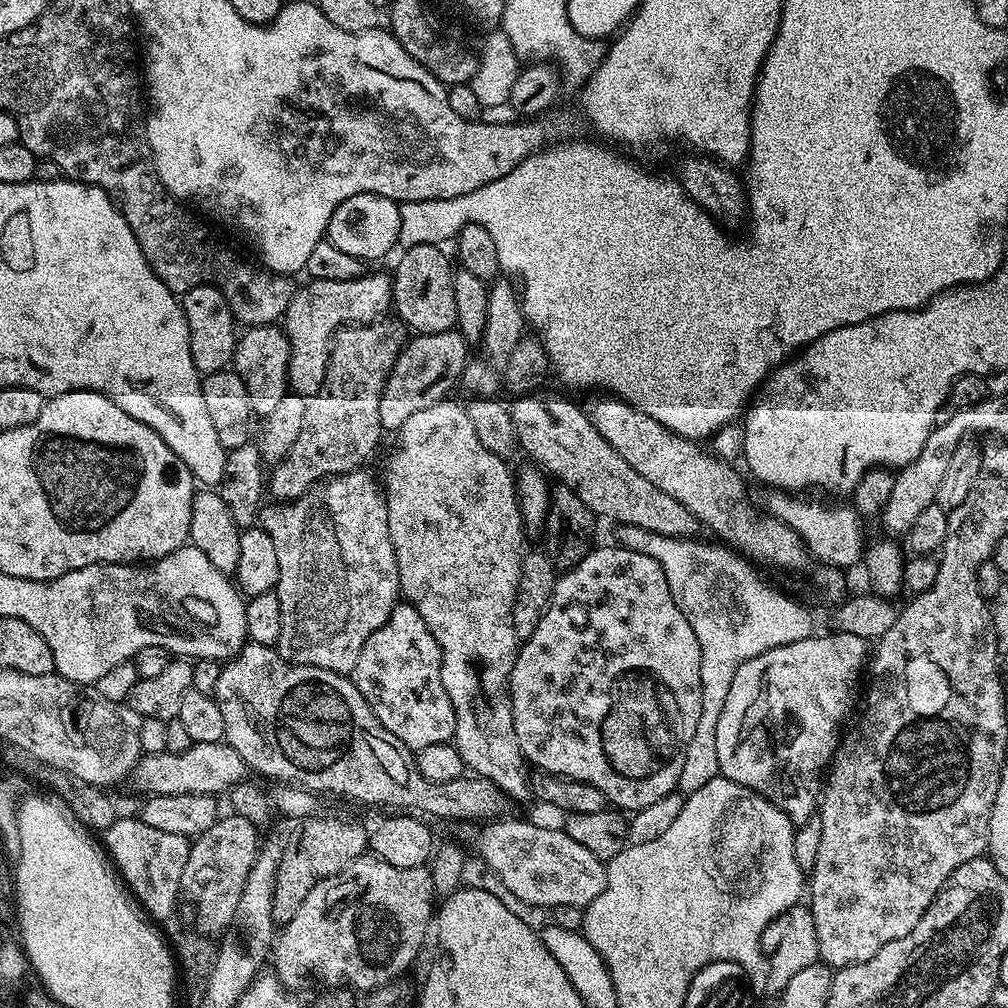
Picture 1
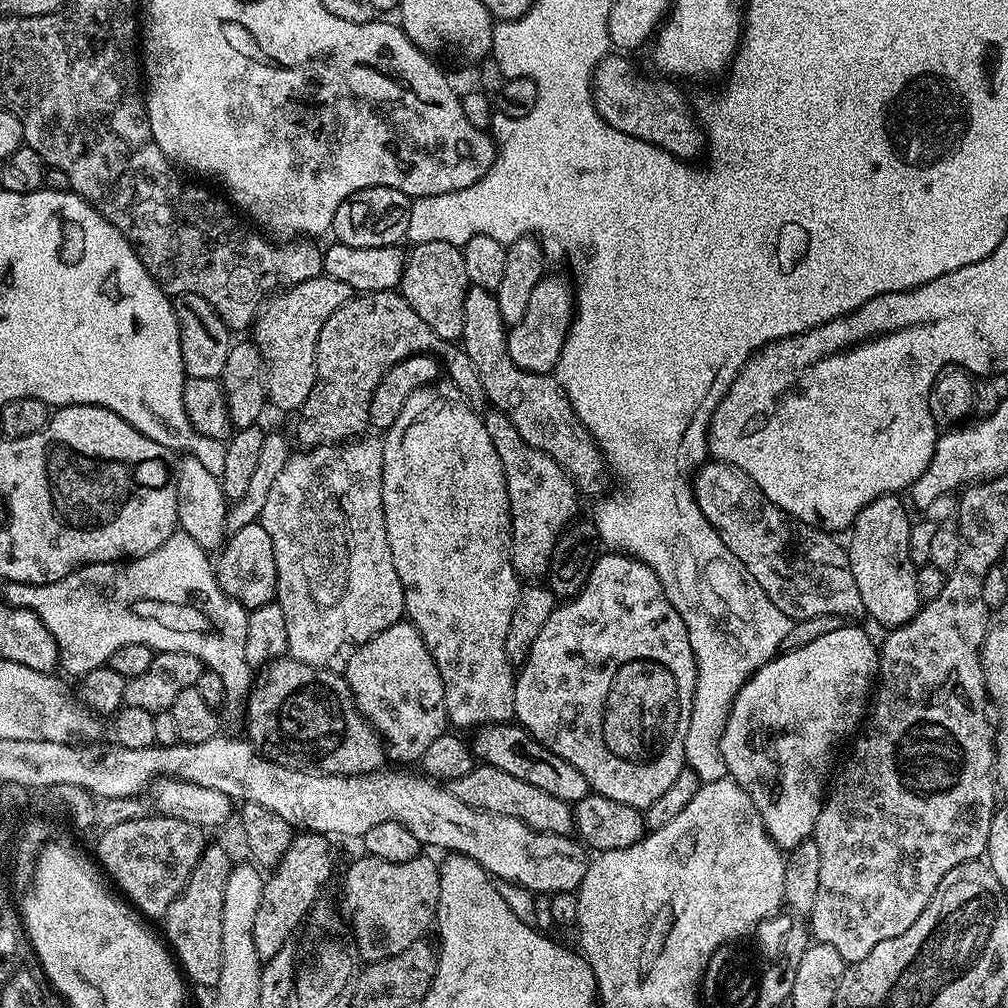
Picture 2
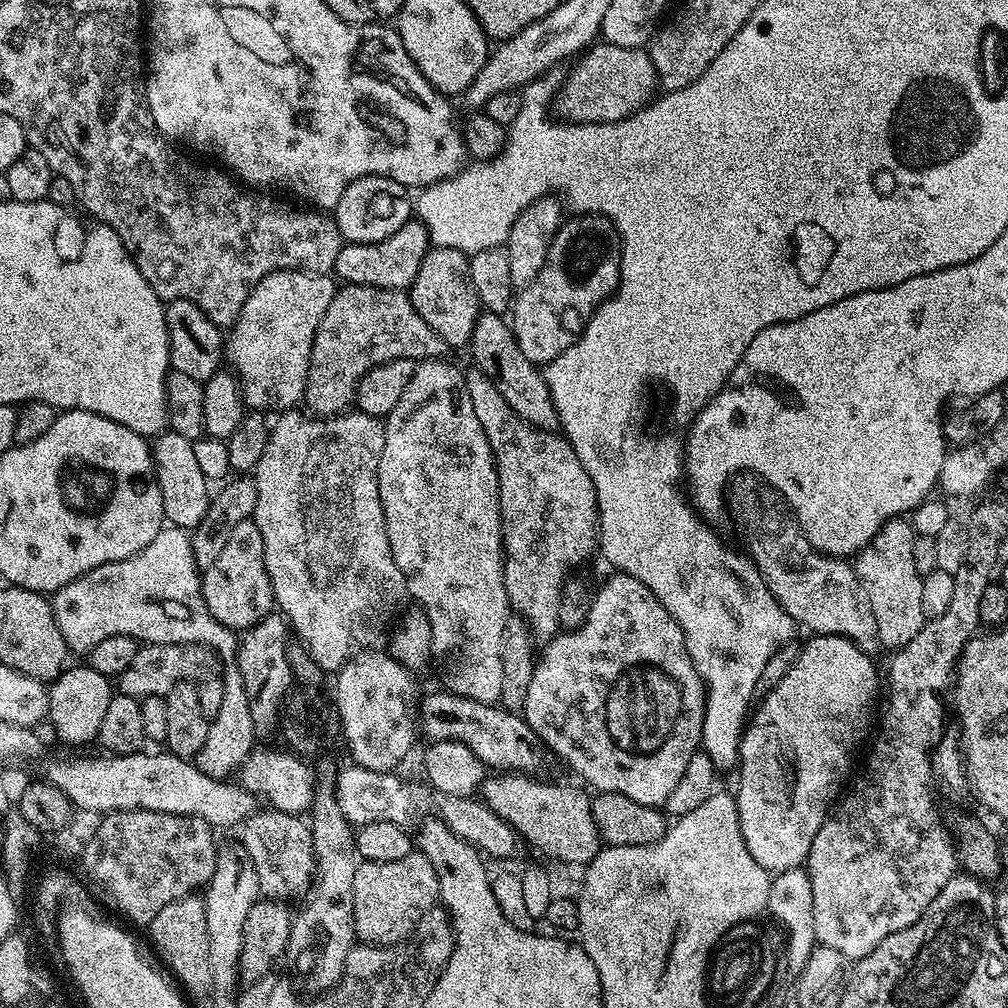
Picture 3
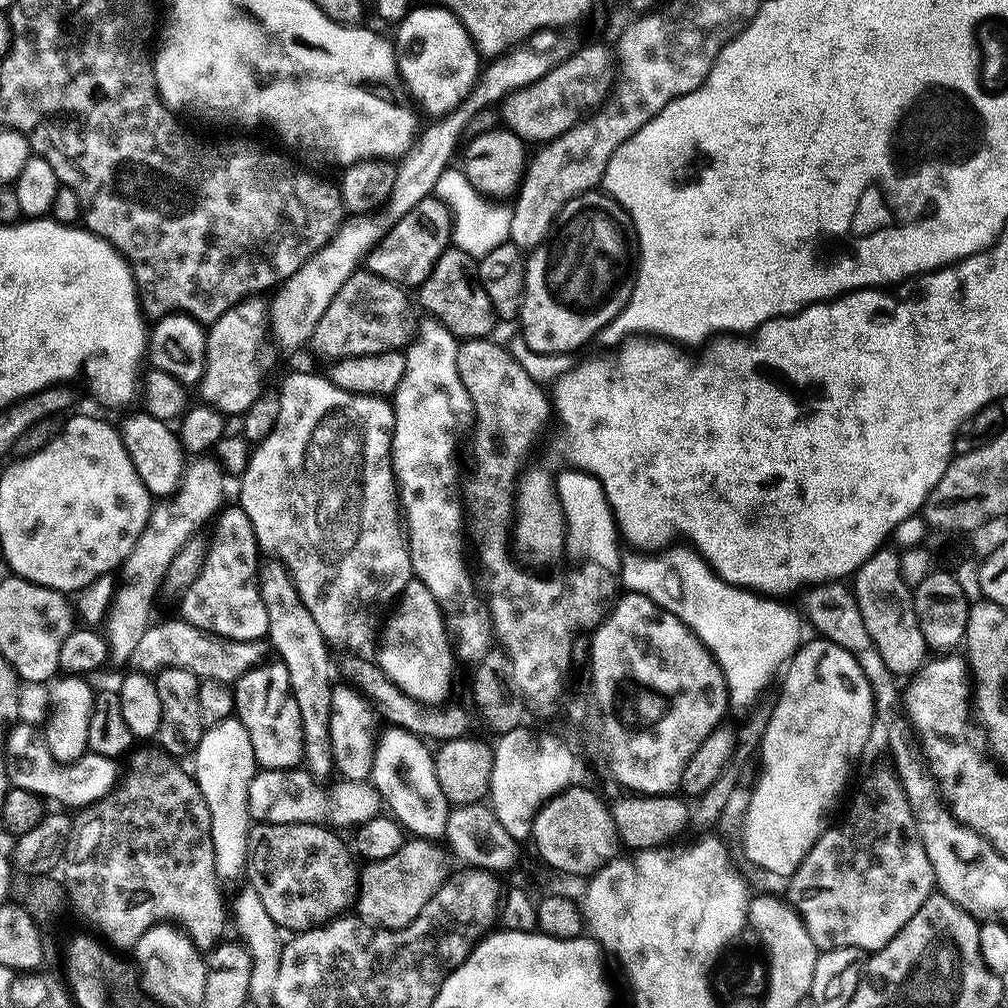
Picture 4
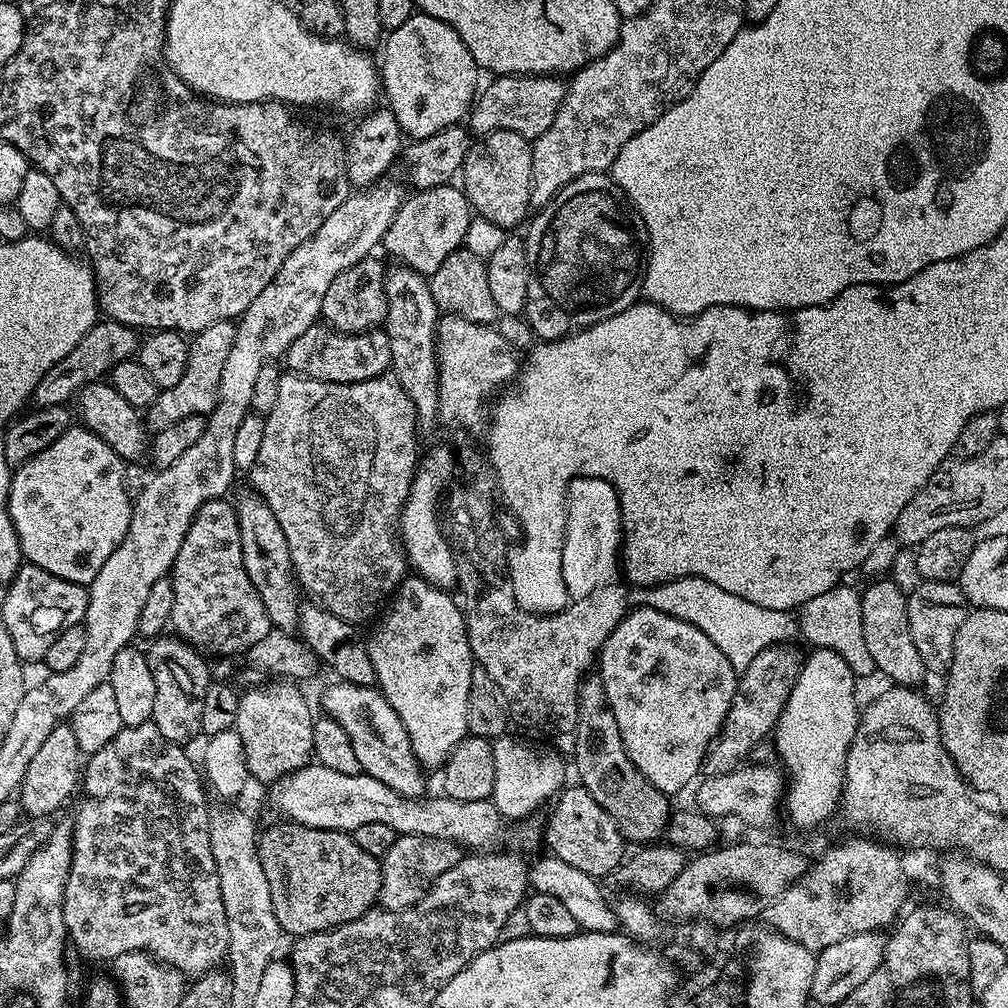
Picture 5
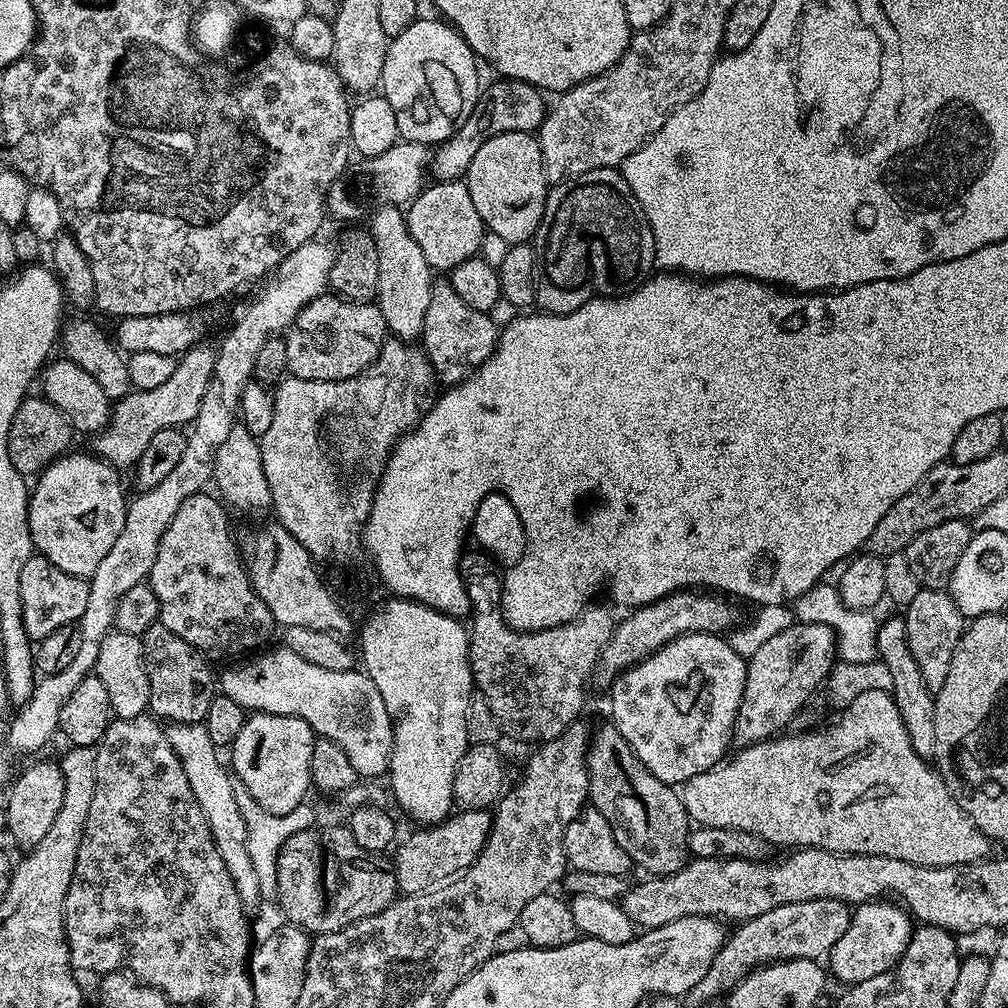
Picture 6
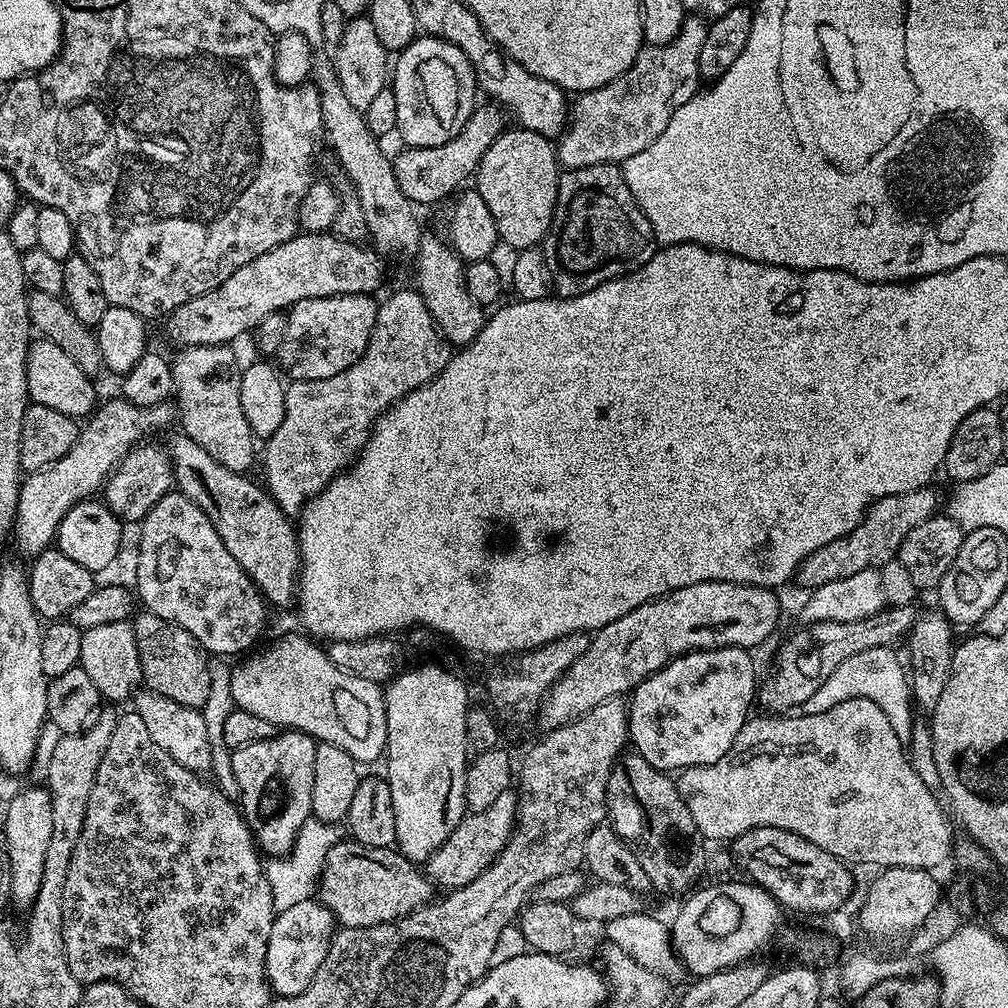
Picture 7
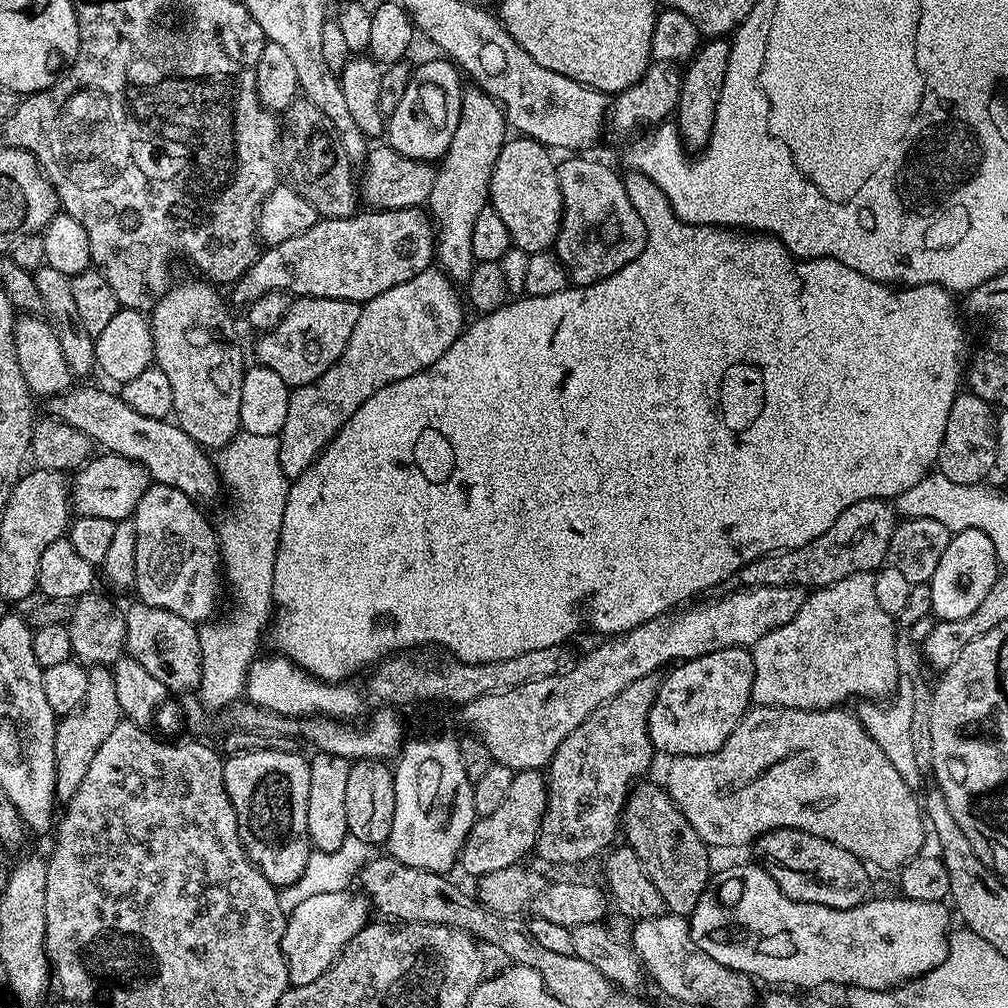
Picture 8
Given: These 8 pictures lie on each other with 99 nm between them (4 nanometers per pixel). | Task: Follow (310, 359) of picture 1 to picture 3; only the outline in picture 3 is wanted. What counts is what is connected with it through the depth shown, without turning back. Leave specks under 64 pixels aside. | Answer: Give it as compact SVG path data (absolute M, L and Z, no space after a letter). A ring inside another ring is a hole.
M290 268L266 274L252 288L224 346L227 363L232 363L231 371L240 381L249 409L260 414L283 414L303 401L314 334L337 291L337 281L331 275Z

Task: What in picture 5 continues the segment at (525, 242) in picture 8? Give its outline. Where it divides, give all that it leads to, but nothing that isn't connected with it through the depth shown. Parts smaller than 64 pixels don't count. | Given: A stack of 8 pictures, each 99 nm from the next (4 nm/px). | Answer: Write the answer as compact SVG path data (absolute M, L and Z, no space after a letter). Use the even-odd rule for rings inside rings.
M501 128L488 136L479 137L473 143L472 149L466 154L462 169L462 187L468 195L468 203L472 205L473 213L479 219L489 220L494 226L505 230L516 230L520 223L523 225L529 219L532 203L532 145L522 134L514 134Z

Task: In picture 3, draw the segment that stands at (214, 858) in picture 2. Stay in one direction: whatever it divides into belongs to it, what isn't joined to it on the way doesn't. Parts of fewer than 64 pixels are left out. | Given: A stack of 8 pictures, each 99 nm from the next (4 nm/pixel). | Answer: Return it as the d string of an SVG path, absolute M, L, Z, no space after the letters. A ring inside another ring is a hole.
M193 894L162 906L162 910L158 910L158 914L154 914L154 918L146 926L146 932L156 947L155 955L159 963L171 973L175 983L189 997L207 997L212 991L214 974L210 970L210 938L206 934L203 899Z

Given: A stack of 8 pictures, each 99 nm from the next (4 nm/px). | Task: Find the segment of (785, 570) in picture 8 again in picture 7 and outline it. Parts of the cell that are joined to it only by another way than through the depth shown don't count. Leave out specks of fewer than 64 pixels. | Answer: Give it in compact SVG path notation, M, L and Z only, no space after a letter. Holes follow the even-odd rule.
M932 486L919 488L906 494L887 496L871 504L854 530L842 538L834 538L834 542L826 542L826 546L814 550L814 554L796 567L795 583L800 583L804 590L811 590L826 586L826 582L838 582L838 578L850 578L850 574L858 574L858 570L878 570L886 562L897 559L906 534L937 511L934 489Z

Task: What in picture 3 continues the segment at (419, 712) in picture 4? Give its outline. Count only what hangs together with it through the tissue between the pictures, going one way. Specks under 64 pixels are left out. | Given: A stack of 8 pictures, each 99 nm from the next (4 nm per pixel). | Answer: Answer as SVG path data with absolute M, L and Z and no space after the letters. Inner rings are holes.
M443 690L432 692L423 700L424 697L418 704L418 712L420 708L420 724L418 720L418 728L419 731L421 728L428 735L427 739L429 741L457 740L462 742L462 746L470 746L470 750L474 750L474 754L478 754L478 758L482 758L485 769L495 770L500 774L539 773L536 771L544 764L546 749L544 742L536 737L534 730L524 721L523 715L510 712L503 706L474 702L470 698L462 698L461 696L456 696L453 692L445 692Z

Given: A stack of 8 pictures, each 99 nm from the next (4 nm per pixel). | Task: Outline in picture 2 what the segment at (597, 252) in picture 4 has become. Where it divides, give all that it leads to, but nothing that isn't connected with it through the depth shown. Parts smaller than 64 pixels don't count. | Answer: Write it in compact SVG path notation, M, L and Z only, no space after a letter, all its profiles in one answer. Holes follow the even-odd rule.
M551 274L545 275L538 286L534 286L534 294L530 294L530 303L526 305L522 322L508 328L510 358L522 370L555 373L568 325L572 323L574 315L574 292L571 287L568 289L569 281L565 280L559 280Z

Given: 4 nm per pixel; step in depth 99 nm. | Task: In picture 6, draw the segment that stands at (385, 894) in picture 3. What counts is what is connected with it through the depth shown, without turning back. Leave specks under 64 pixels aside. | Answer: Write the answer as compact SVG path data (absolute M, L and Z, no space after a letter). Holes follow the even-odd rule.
M488 810L457 811L438 824L421 827L421 832L408 836L395 845L396 887L403 895L417 896L447 884L460 875L478 858L492 828L493 813Z

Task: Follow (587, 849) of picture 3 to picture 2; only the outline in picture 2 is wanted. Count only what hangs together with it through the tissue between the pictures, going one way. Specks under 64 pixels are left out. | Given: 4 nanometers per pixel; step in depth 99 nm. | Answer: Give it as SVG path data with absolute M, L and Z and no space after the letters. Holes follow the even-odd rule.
M483 762L477 763L470 774L462 774L462 778L451 781L450 791L454 798L458 798L458 802L466 802L466 806L518 818L523 824L539 832L567 836L574 828L573 805L546 794L546 790L538 790L538 786L530 786L530 782L522 782L522 778L514 778L514 774L506 774L506 770L498 770Z

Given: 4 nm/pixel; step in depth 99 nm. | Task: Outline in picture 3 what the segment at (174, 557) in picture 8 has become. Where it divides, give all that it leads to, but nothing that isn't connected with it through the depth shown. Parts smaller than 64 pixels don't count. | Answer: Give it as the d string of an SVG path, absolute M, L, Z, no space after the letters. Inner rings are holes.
M255 519L238 522L238 527L234 529L234 534L230 534L230 542L226 542L218 562L203 569L202 583L205 606L212 611L213 618L222 621L227 628L253 628L263 616L273 611L272 579L266 570L262 534Z

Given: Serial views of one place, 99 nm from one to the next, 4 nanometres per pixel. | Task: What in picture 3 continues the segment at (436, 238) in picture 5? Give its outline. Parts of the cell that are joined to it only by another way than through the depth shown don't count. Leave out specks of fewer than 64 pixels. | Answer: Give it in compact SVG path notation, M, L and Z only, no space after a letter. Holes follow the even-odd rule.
M413 218L407 220L400 230L394 230L390 238L382 238L382 242L345 243L336 259L334 272L344 284L408 290L411 289L414 278L418 278L418 266L422 266L422 258L426 258L429 247L430 241L426 226Z

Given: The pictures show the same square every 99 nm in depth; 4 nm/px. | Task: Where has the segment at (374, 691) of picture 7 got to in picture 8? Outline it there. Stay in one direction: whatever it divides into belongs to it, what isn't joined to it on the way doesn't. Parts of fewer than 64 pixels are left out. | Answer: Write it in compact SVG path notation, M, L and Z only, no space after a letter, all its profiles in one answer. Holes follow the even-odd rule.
M279 654L272 658L257 657L251 663L246 678L245 695L256 707L270 709L280 716L302 718L306 715L325 715L333 719L352 720L362 708L359 692L346 682L319 680L292 660Z

